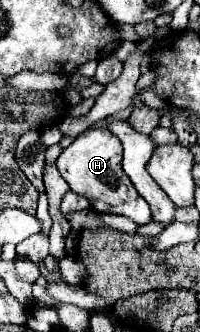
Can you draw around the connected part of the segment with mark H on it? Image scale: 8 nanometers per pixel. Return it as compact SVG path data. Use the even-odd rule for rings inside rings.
M89 128L87 132L79 134L57 158L55 166L69 184L73 192L79 192L89 198L91 208L95 212L111 212L111 214L123 214L137 224L151 222L151 210L149 204L135 192L133 184L127 180L123 168L121 168L121 142L103 128Z

